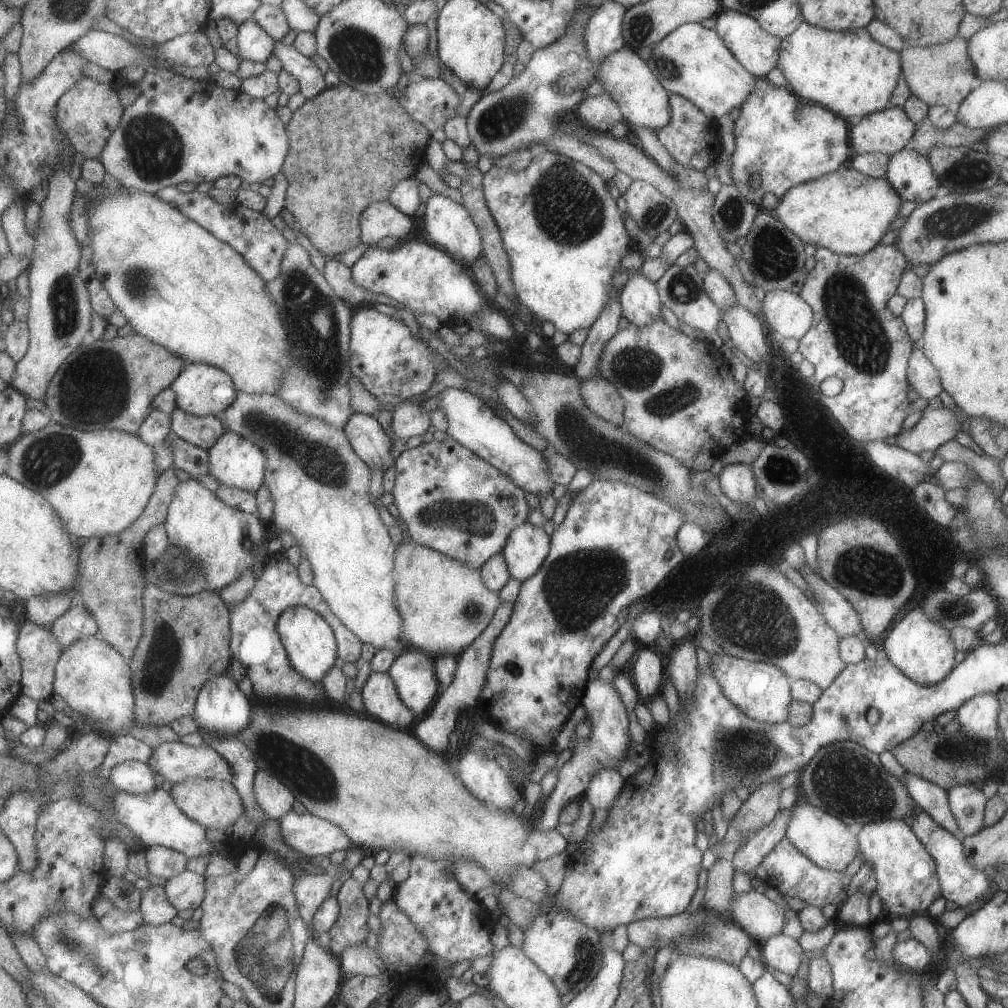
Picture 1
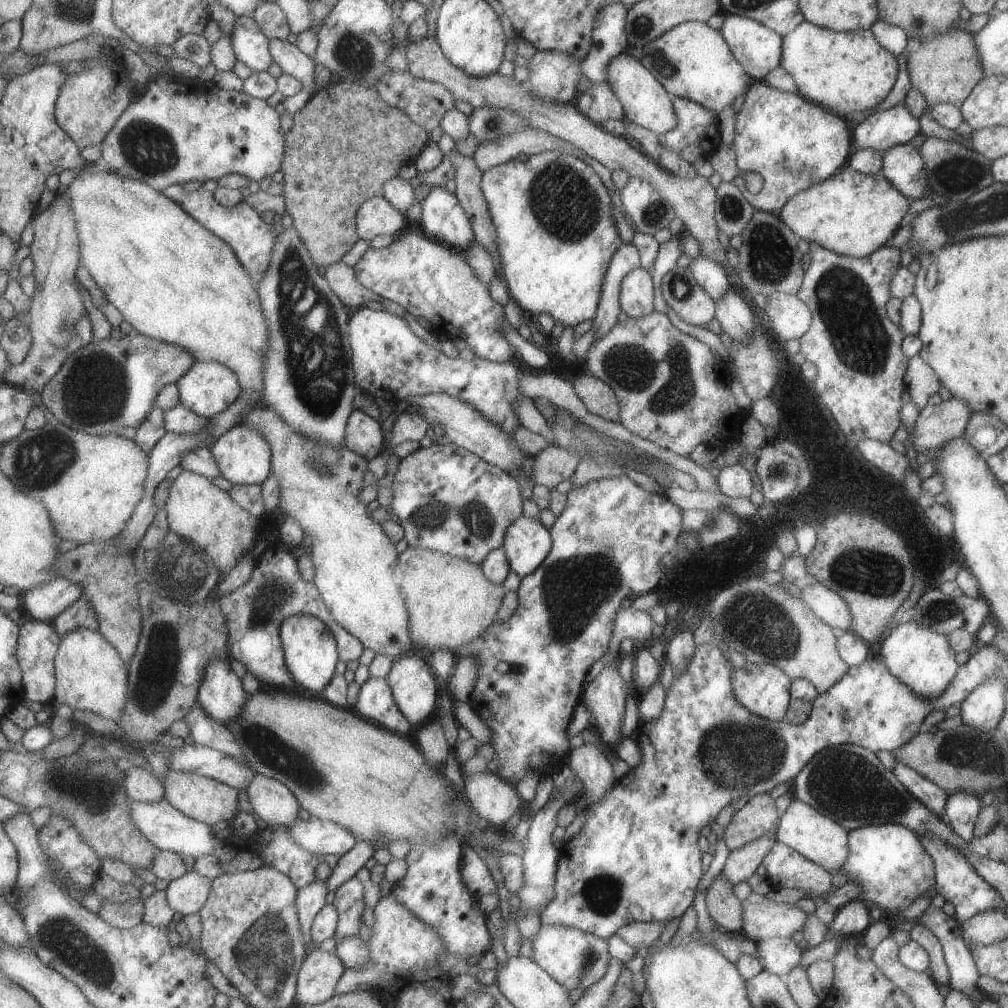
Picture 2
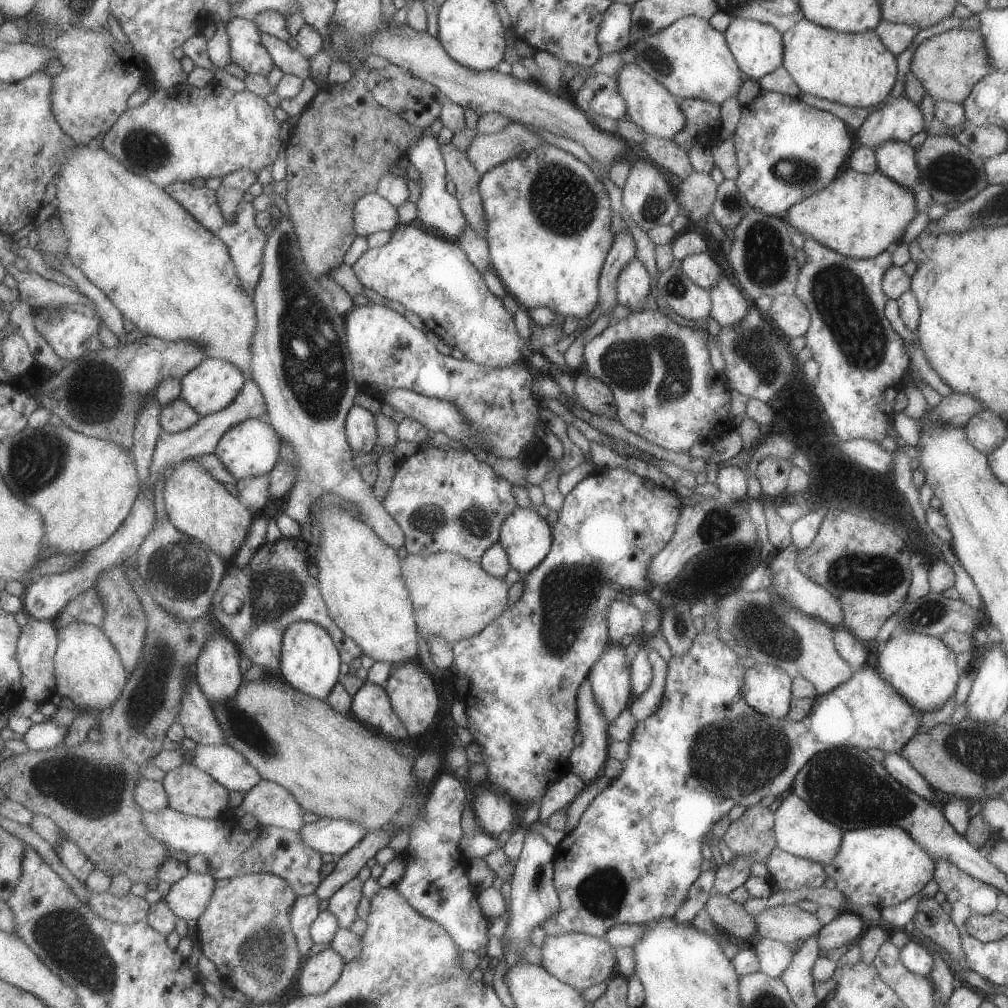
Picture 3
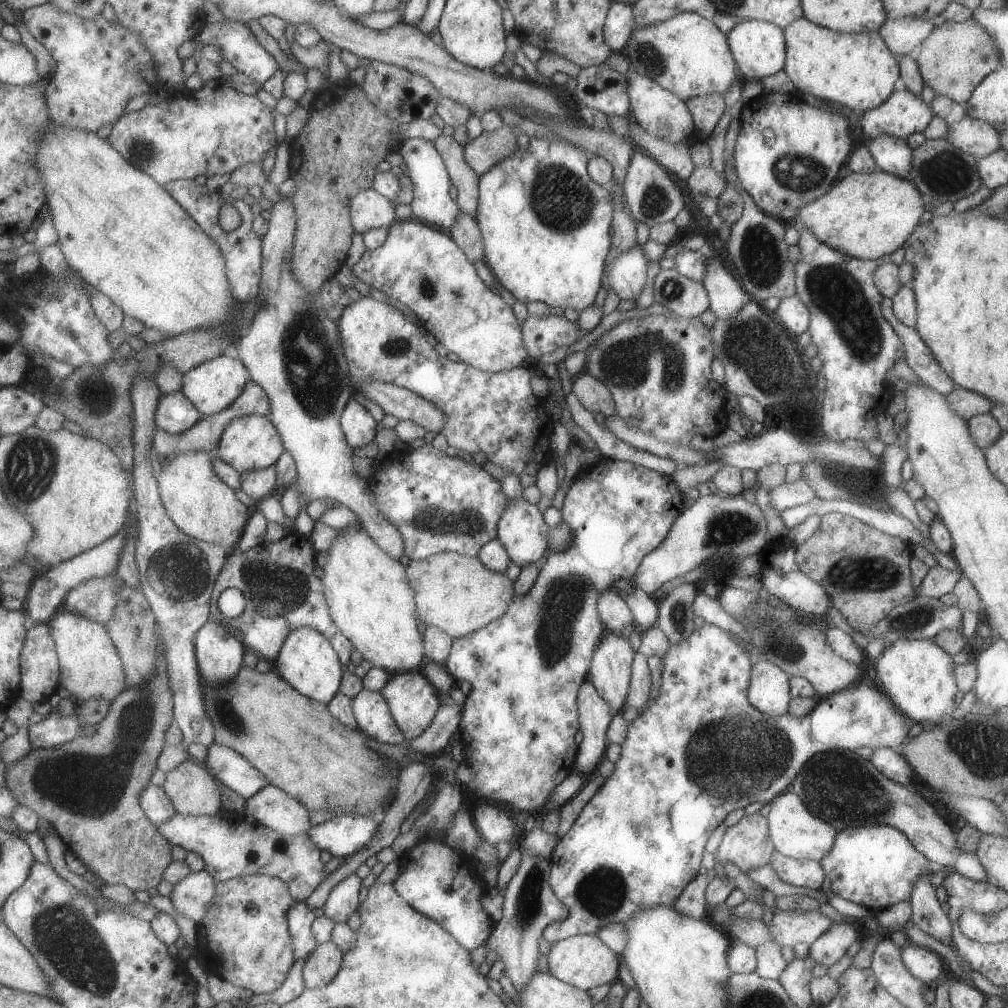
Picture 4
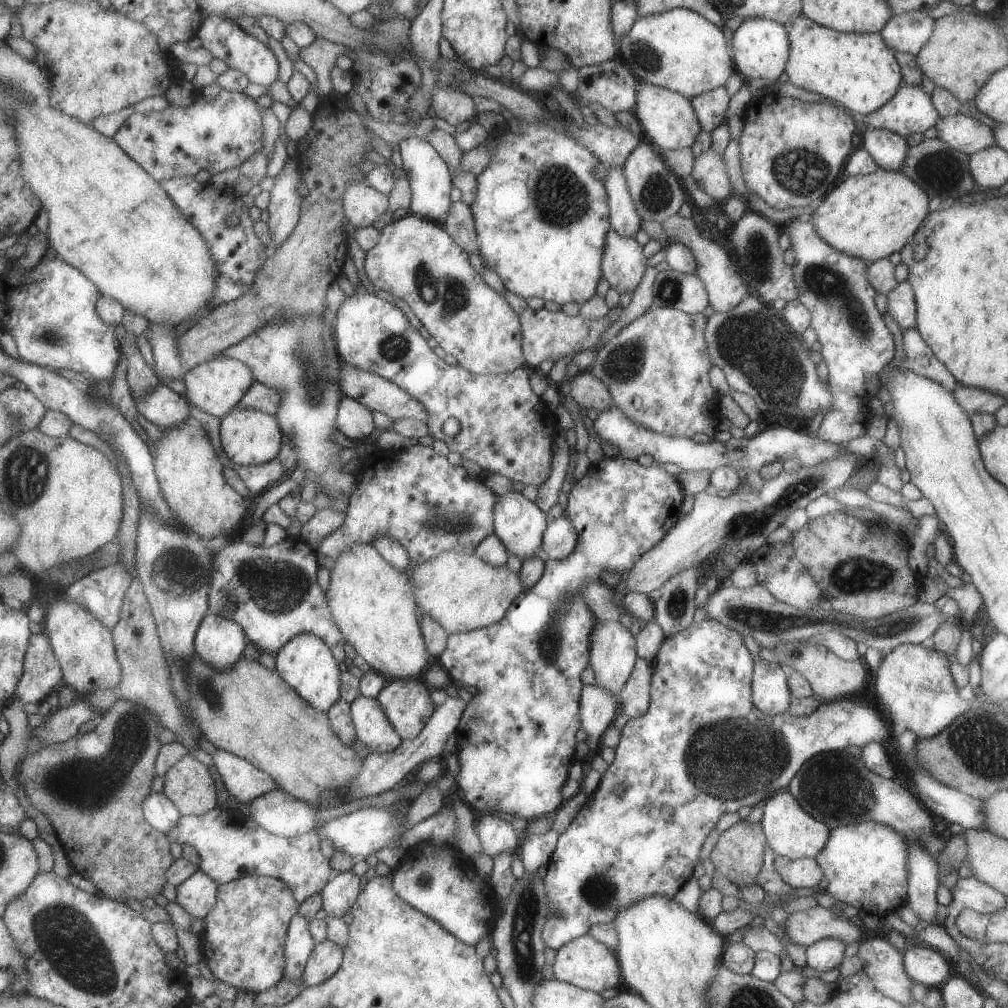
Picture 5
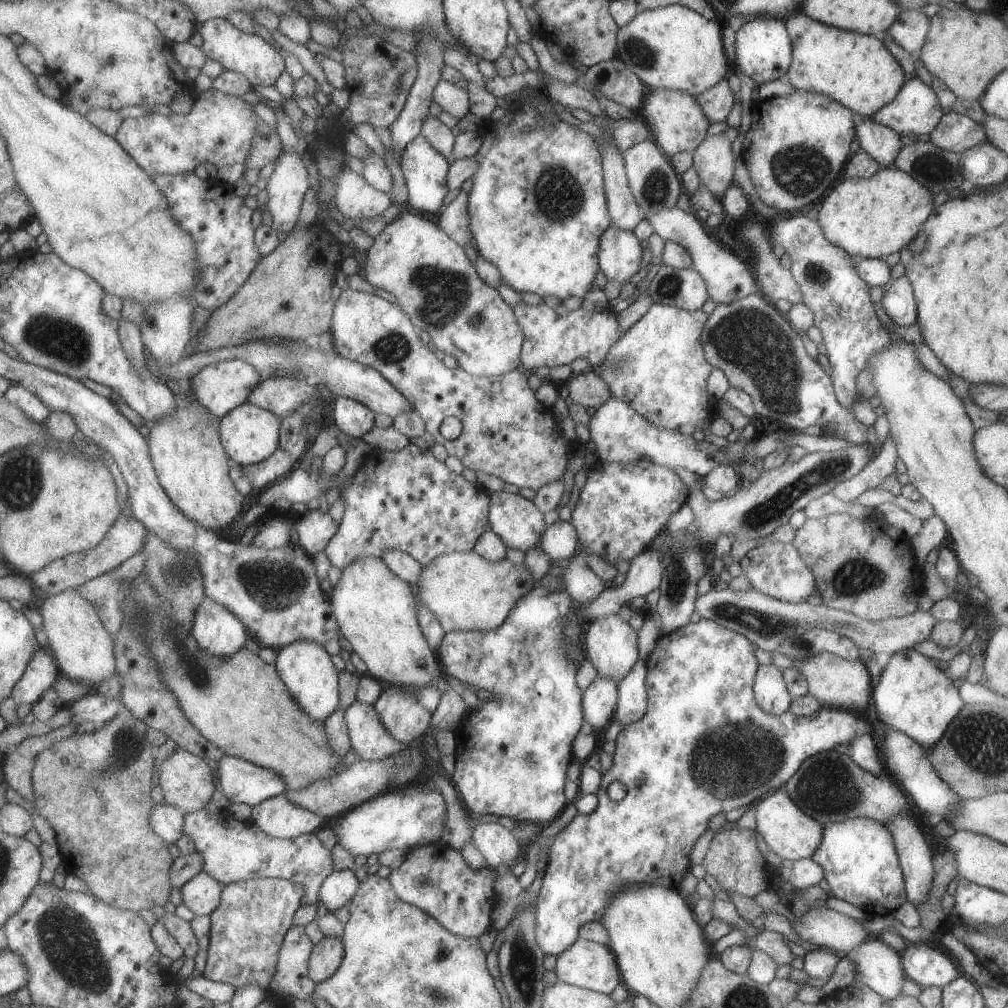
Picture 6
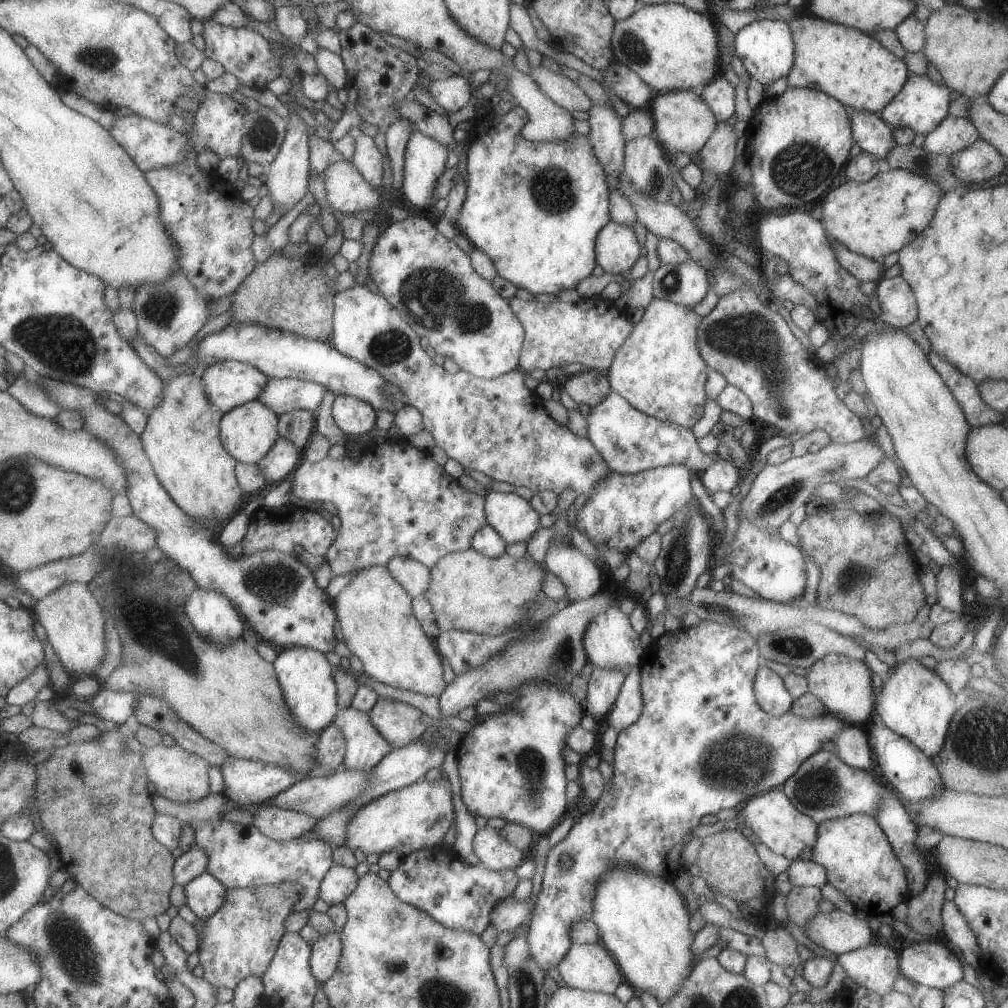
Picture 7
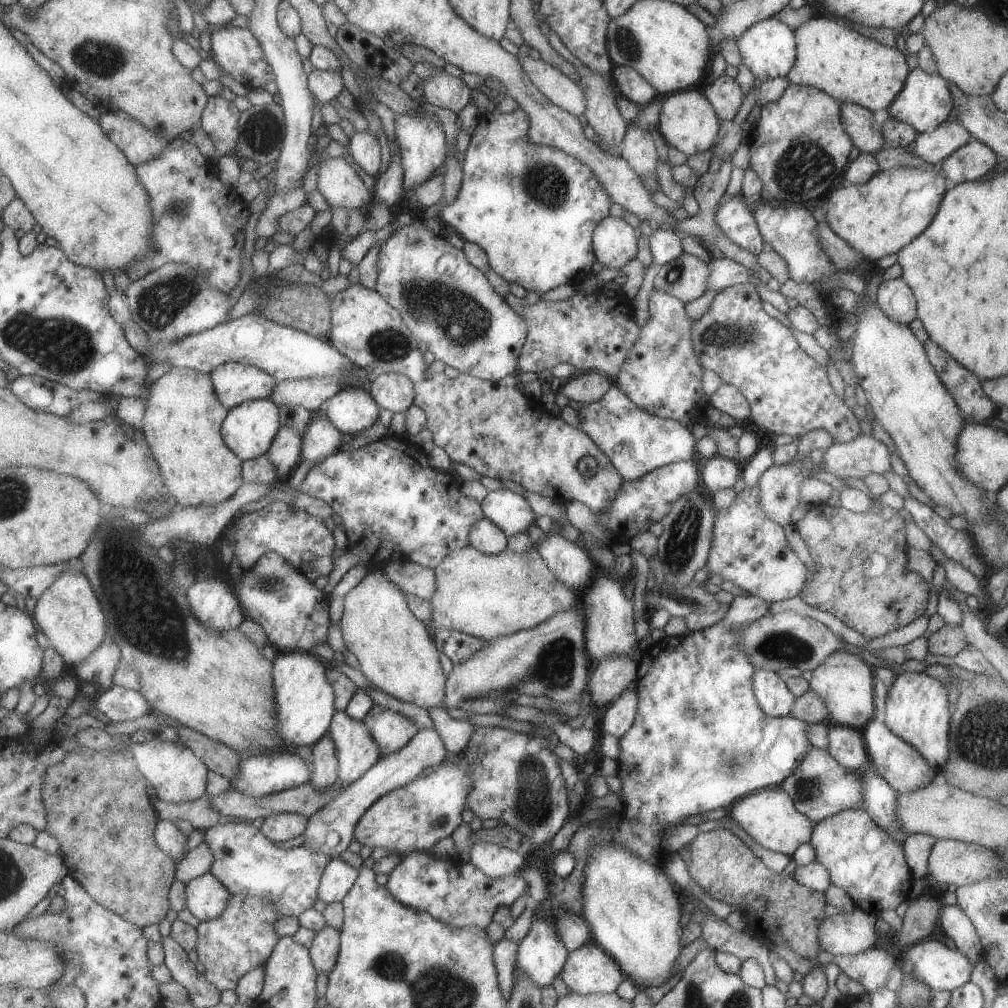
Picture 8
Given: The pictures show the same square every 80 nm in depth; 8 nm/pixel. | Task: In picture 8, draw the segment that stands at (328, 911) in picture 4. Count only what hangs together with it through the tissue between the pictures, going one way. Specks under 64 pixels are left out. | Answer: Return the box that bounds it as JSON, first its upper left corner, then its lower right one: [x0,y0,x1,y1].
[319,859,357,904]

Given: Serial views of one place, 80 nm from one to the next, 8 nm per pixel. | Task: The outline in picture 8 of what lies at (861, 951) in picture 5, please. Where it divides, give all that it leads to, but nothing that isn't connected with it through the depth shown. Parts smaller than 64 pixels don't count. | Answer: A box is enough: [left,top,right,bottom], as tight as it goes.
[833,948,898,993]

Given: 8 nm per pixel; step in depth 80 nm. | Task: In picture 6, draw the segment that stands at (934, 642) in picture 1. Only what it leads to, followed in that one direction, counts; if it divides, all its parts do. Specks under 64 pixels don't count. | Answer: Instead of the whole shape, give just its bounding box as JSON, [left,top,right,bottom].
[872,647,965,748]

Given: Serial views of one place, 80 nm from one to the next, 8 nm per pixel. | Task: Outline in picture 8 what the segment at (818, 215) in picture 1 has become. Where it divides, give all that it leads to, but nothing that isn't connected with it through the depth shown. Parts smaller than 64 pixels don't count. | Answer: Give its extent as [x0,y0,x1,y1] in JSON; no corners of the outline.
[826,166,944,262]

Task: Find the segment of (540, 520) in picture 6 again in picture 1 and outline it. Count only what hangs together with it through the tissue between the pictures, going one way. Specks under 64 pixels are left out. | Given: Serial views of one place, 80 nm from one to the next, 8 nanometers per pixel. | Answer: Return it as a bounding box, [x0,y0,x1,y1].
[501,521,550,582]

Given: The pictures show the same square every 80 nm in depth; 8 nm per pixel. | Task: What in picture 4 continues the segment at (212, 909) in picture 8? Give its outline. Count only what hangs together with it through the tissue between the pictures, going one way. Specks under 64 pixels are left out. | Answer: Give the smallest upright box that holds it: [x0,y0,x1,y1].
[171,869,217,924]

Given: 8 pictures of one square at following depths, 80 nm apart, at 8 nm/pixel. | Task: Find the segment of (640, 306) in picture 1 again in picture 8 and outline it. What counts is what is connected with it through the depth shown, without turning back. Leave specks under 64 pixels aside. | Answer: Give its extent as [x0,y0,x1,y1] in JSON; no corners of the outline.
[591,215,638,268]

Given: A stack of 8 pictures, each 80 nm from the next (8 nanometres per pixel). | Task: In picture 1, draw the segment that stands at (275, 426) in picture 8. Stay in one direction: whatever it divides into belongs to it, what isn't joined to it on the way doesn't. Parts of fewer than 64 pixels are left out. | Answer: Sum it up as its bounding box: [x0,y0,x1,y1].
[210,430,268,493]

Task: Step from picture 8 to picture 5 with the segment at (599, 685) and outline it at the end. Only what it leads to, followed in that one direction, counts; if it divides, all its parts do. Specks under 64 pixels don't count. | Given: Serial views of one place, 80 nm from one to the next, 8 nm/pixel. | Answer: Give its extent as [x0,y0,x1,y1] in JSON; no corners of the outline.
[579,683,619,767]

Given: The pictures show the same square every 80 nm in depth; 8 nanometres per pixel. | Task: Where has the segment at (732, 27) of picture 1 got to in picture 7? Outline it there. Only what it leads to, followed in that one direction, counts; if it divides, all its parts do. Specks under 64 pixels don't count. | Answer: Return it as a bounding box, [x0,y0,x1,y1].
[732,20,794,87]

